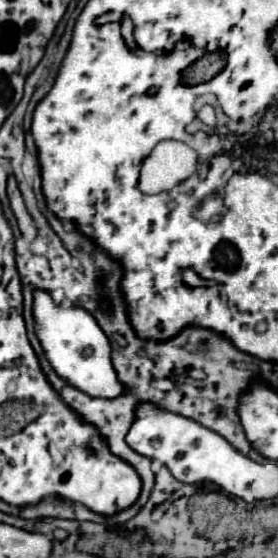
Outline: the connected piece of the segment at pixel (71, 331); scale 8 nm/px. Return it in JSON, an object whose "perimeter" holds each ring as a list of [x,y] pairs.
{"perimeter":[[[37,290],[35,302],[33,302],[33,314],[37,322],[37,336],[41,340],[41,346],[45,350],[47,360],[55,368],[55,372],[65,378],[75,388],[83,390],[89,396],[97,398],[119,398],[123,394],[123,386],[117,378],[117,372],[111,364],[111,346],[107,344],[107,336],[95,322],[91,314],[87,314],[83,308],[61,308],[57,306],[47,292]]]}

